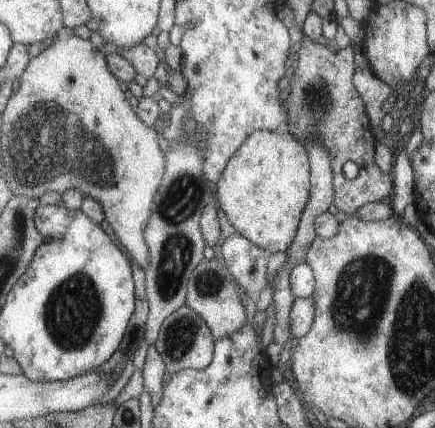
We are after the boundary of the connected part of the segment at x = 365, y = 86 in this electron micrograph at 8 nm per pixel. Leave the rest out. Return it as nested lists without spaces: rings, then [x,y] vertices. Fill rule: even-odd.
[[[368,65],[361,69],[355,67],[354,86],[357,88],[358,94],[362,96],[363,103],[366,104],[367,115],[370,115],[371,123],[375,129],[375,141],[382,142],[385,133],[379,129],[381,117],[384,115],[381,105],[386,101],[387,96],[395,92],[395,89],[383,83]]]

